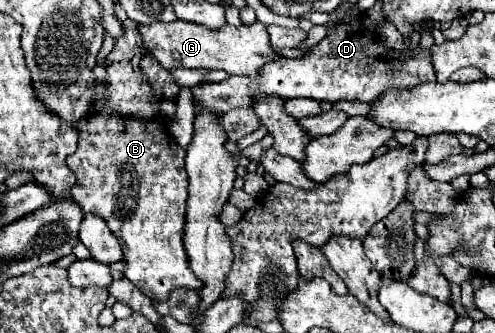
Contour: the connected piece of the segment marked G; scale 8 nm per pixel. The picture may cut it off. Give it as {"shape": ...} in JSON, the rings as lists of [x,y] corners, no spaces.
{"shape":[[[175,20],[173,24],[155,24],[155,26],[141,26],[141,36],[145,48],[157,58],[157,62],[165,68],[209,68],[209,70],[225,70],[227,74],[239,76],[259,76],[261,68],[271,62],[279,60],[277,54],[269,46],[269,38],[265,26],[255,22],[251,26],[223,26],[223,30],[207,30],[205,26],[195,26],[193,22]]]}

